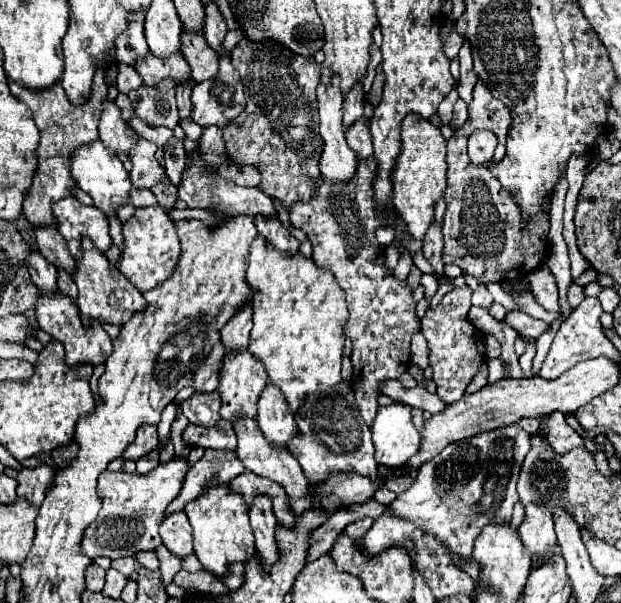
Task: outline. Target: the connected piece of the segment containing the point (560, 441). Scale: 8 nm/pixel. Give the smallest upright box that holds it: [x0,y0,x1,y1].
[540,412,585,454]

